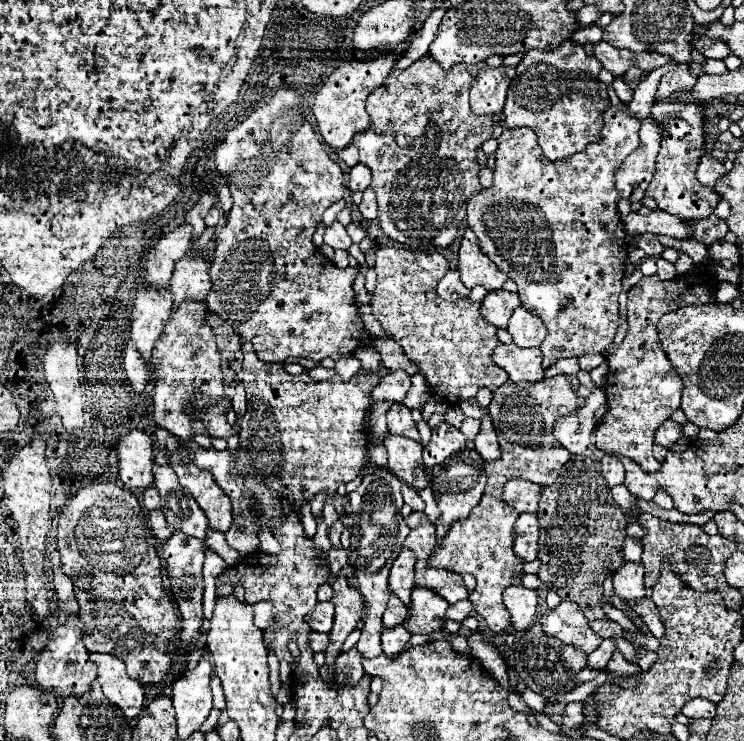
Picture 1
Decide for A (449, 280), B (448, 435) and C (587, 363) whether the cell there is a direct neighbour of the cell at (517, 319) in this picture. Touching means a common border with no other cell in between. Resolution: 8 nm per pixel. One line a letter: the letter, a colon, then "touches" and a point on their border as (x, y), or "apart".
A: apart
B: apart
C: apart

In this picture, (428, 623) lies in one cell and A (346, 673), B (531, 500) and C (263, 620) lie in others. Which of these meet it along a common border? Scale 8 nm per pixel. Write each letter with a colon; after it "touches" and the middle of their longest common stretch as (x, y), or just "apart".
A: apart
B: apart
C: apart

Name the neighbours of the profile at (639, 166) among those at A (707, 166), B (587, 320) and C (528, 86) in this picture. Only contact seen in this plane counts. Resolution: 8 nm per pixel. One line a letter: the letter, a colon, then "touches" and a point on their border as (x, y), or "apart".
A: apart
B: touches (624, 160)
C: apart

